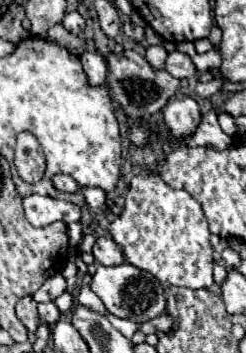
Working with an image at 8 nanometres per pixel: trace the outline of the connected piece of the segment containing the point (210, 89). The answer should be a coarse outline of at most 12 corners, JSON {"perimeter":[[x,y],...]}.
{"perimeter":[[221,81],[197,83],[195,95],[209,99],[221,89]]}

